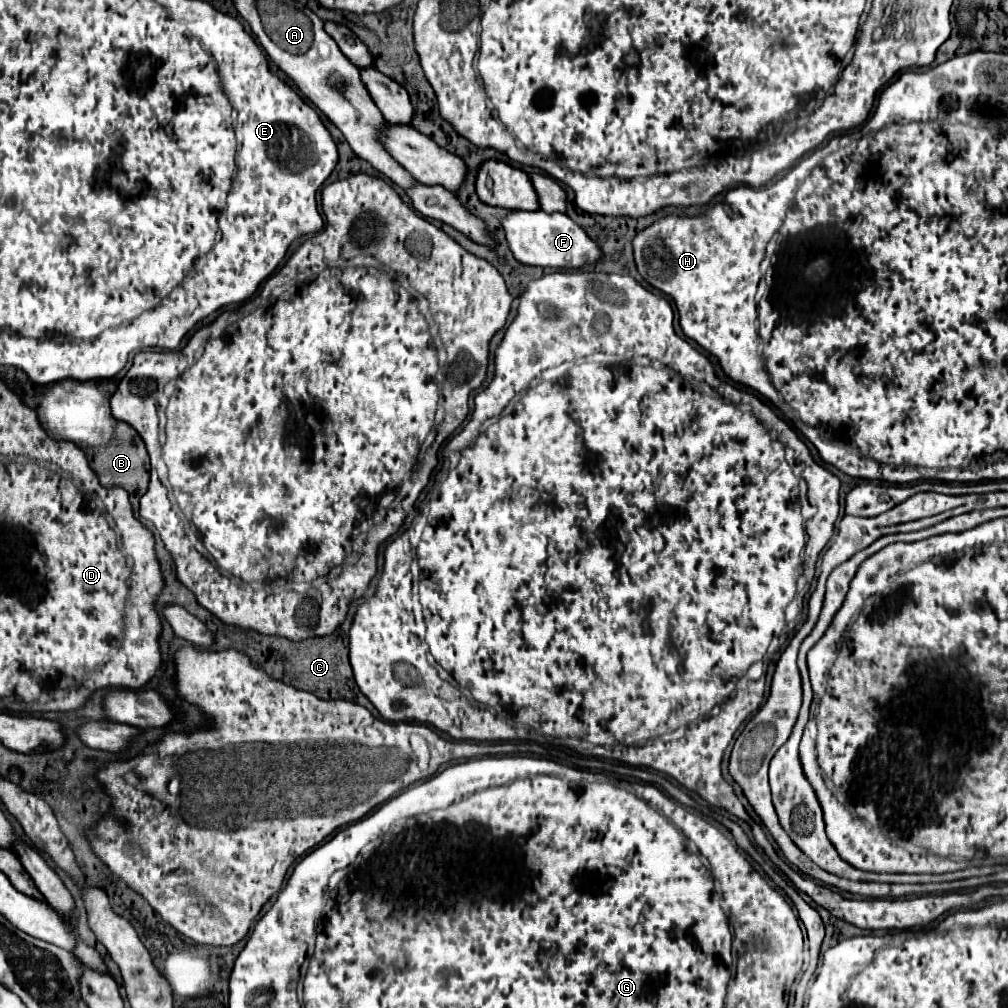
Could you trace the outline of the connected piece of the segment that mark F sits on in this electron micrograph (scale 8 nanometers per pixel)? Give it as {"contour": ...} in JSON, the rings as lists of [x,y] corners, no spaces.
{"contour":[[[515,210],[515,212],[509,212],[501,220],[501,224],[505,228],[507,242],[509,242],[513,256],[523,264],[577,270],[577,268],[595,264],[603,258],[603,252],[597,246],[597,242],[593,242],[585,234],[585,230],[579,224],[575,224],[567,214],[561,214],[561,212],[547,214],[543,210],[537,210],[537,212]]]}

